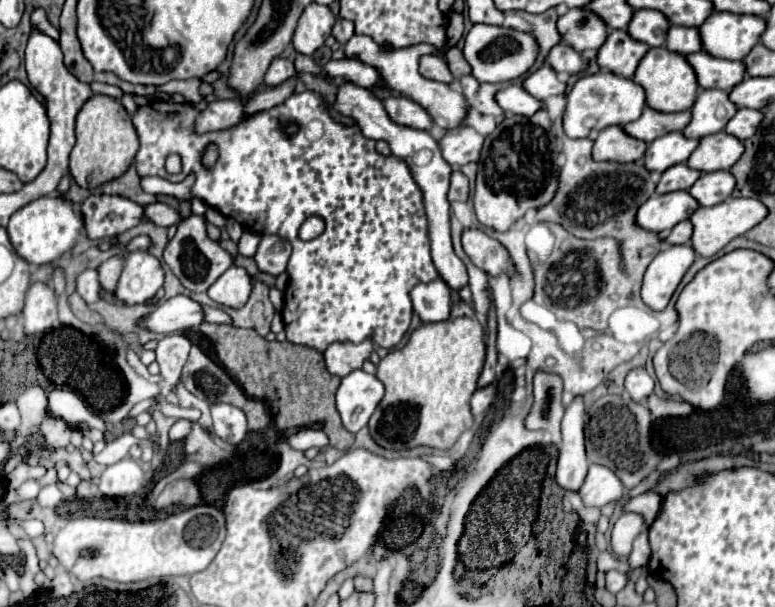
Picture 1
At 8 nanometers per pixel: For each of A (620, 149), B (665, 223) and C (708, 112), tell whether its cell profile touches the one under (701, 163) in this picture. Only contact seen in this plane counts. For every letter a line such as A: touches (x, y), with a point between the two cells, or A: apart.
A: apart
B: apart
C: touches (711, 133)

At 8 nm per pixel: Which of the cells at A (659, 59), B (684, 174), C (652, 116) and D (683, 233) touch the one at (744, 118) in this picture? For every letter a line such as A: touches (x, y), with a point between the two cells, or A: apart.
A: apart
B: apart
C: apart
D: apart

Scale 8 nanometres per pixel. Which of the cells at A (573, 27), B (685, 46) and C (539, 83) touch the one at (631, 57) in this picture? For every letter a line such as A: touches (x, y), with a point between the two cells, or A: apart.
A: touches (604, 41)
B: apart
C: apart

